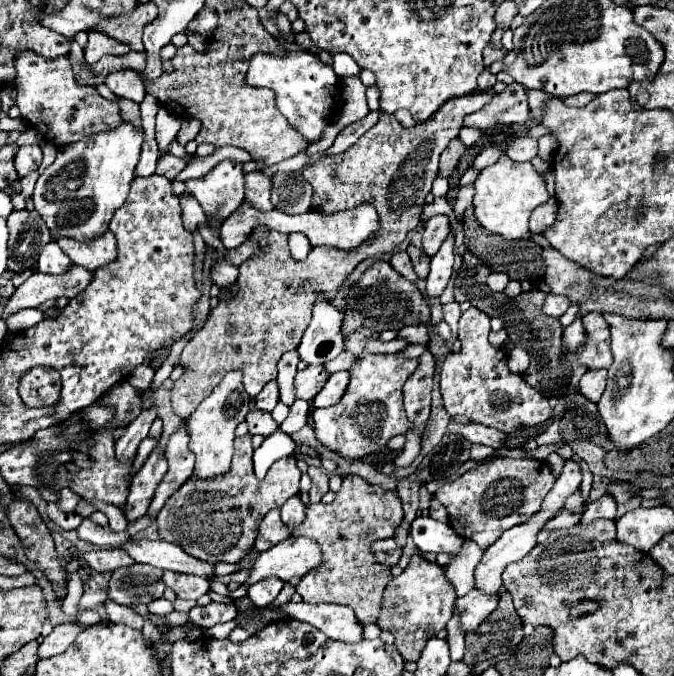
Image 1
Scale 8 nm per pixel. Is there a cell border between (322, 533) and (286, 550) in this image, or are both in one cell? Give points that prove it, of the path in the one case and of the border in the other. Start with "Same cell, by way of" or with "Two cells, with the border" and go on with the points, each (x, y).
Two cells, with the border (291, 536), (303, 536), (317, 541), (322, 549), (323, 556), (322, 565), (313, 572), (308, 572), (296, 587)

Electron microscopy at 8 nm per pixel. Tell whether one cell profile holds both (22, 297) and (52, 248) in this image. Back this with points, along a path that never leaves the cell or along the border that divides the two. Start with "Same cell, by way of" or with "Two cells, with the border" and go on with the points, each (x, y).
Two cells, with the border (37, 271), (49, 275), (64, 275), (65, 273), (67, 273), (69, 269), (72, 269), (72, 266), (74, 264)

